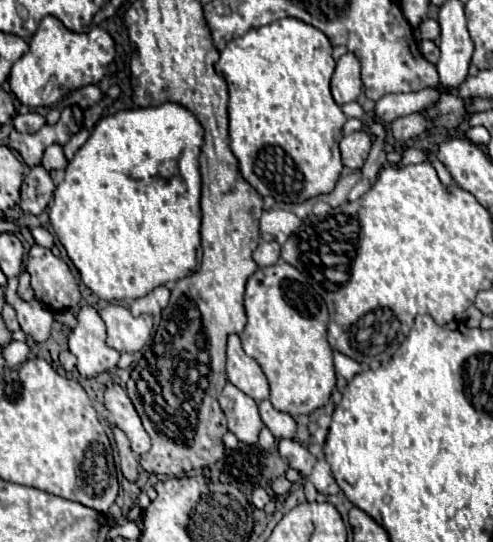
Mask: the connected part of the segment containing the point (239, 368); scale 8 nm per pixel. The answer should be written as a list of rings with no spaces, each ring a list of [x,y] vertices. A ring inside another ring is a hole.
[[[228,335],[228,363],[226,363],[226,375],[232,385],[236,385],[240,391],[250,395],[254,401],[268,399],[268,381],[262,373],[260,365],[248,357],[240,345],[238,335]]]

